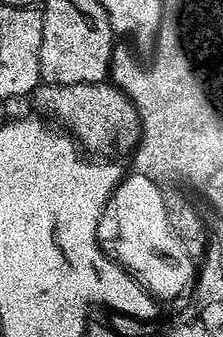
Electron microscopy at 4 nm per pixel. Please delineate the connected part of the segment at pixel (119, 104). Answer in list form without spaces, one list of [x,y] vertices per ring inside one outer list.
[[[108,81],[62,86],[42,84],[33,91],[31,101],[42,110],[40,111],[42,115],[50,114],[45,116],[64,127],[93,156],[104,155],[101,153],[111,149],[116,138],[136,139],[139,134],[137,109],[133,106],[133,102]]]

